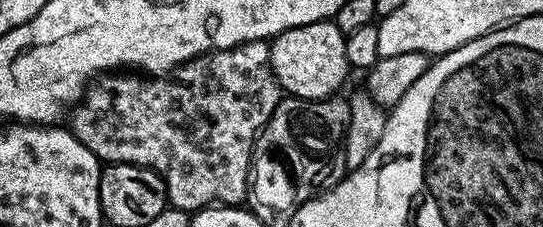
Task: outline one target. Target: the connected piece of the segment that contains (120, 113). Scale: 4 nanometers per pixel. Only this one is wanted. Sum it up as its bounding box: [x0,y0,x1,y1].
[69,41,280,211]

